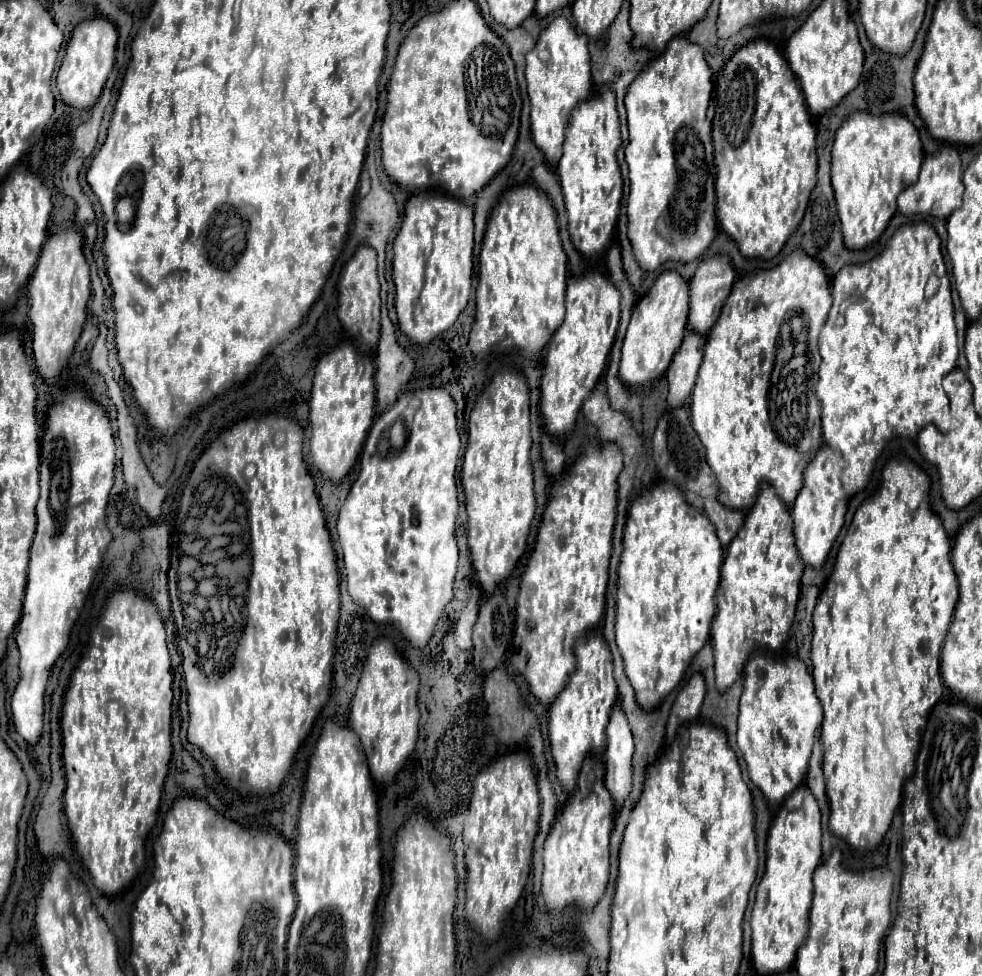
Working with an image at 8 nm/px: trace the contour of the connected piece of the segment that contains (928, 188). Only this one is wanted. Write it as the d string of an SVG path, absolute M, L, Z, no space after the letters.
M944 147L934 155L928 155L922 163L922 171L916 183L908 185L900 195L898 195L898 211L904 215L914 215L914 213L924 213L924 215L934 215L934 217L950 217L954 209L962 205L962 161L960 153L954 147Z

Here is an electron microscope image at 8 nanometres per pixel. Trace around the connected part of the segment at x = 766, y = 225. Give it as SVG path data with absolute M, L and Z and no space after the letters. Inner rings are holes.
M754 39L746 45L742 45L738 51L732 53L724 69L718 73L716 87L714 87L714 105L716 105L716 115L712 121L712 145L714 145L714 161L716 161L716 181L714 181L714 191L716 191L716 215L720 227L738 243L742 255L746 257L774 257L780 253L782 245L786 239L796 231L800 225L810 193L816 185L816 129L812 125L808 107L804 105L804 93L800 93L800 85L796 85L796 77L792 77L792 71L786 63L786 59L780 55L774 43L768 39Z

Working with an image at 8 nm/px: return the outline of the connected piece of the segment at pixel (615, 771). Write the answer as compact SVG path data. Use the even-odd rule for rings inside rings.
M616 701L616 705L612 707L606 735L608 735L606 753L604 753L606 789L612 793L616 809L620 809L622 801L630 793L630 773L632 773L630 761L634 753L632 731L624 709L620 709L620 701Z

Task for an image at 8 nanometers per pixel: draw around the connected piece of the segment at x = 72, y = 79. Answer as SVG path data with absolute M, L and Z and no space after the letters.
M94 17L78 23L72 31L72 37L68 41L66 55L62 59L60 71L56 75L56 87L62 95L62 99L78 109L88 109L96 103L96 99L102 93L104 81L114 65L114 51L118 43L118 33L112 21L106 17Z

